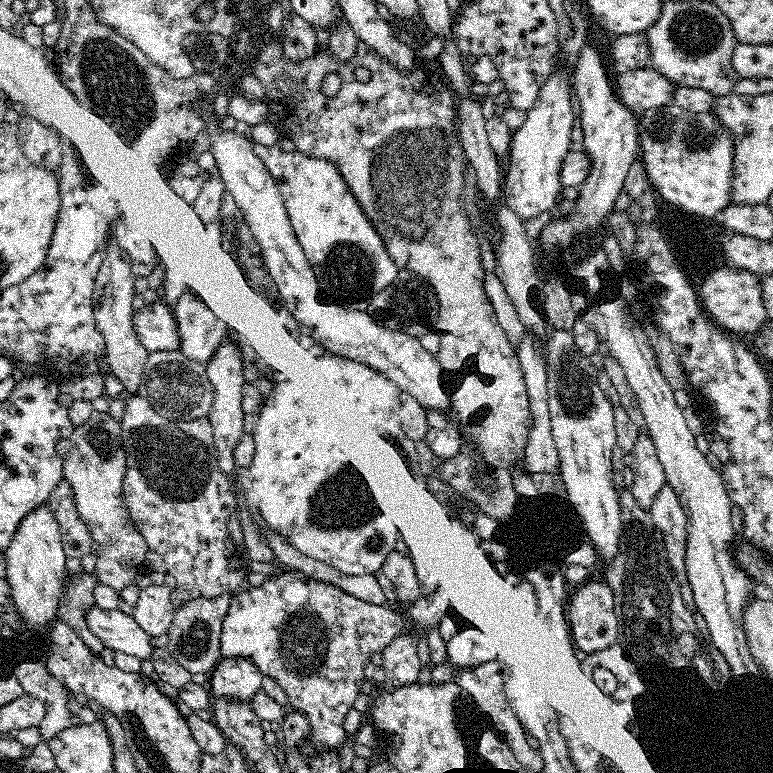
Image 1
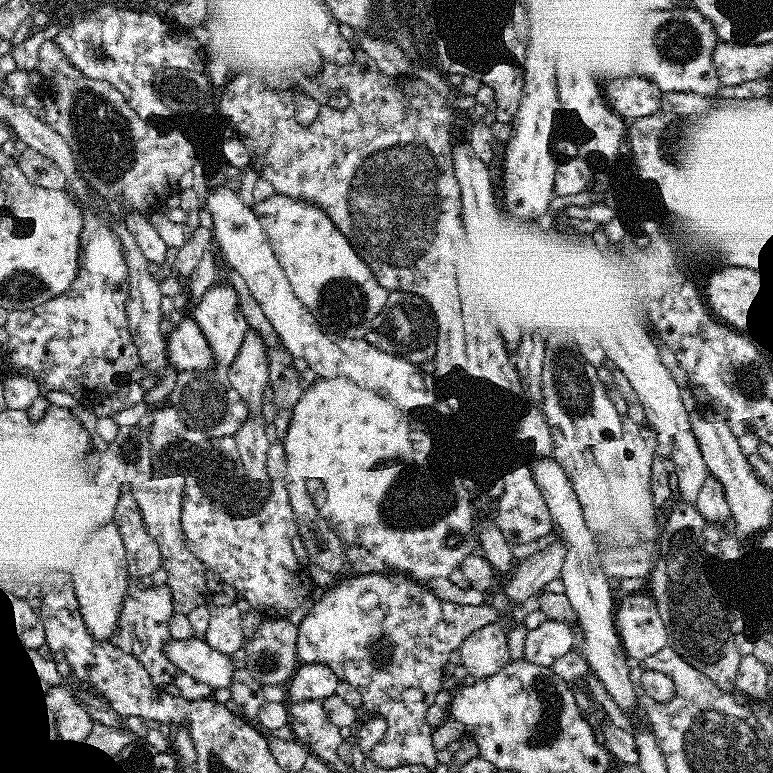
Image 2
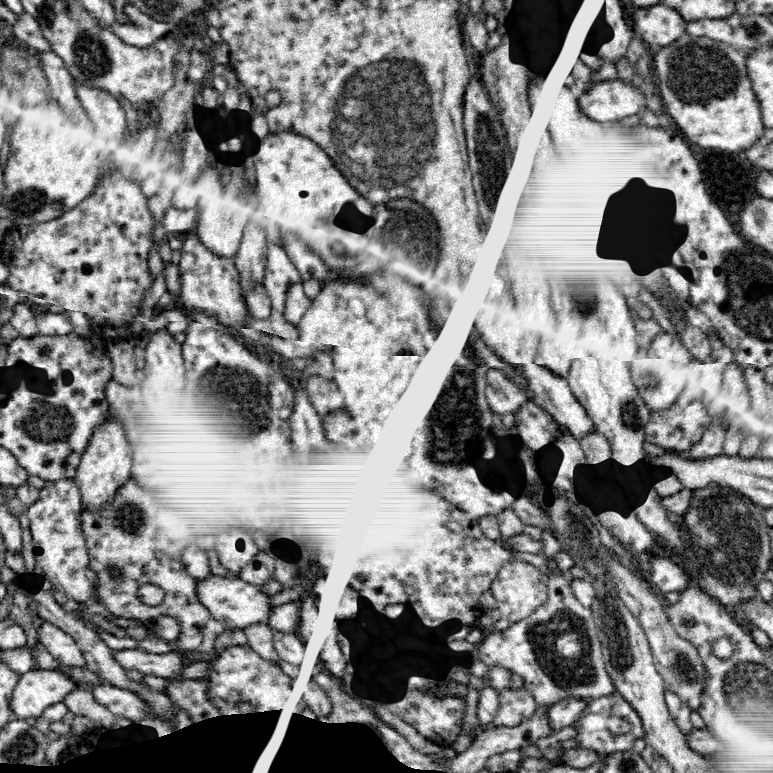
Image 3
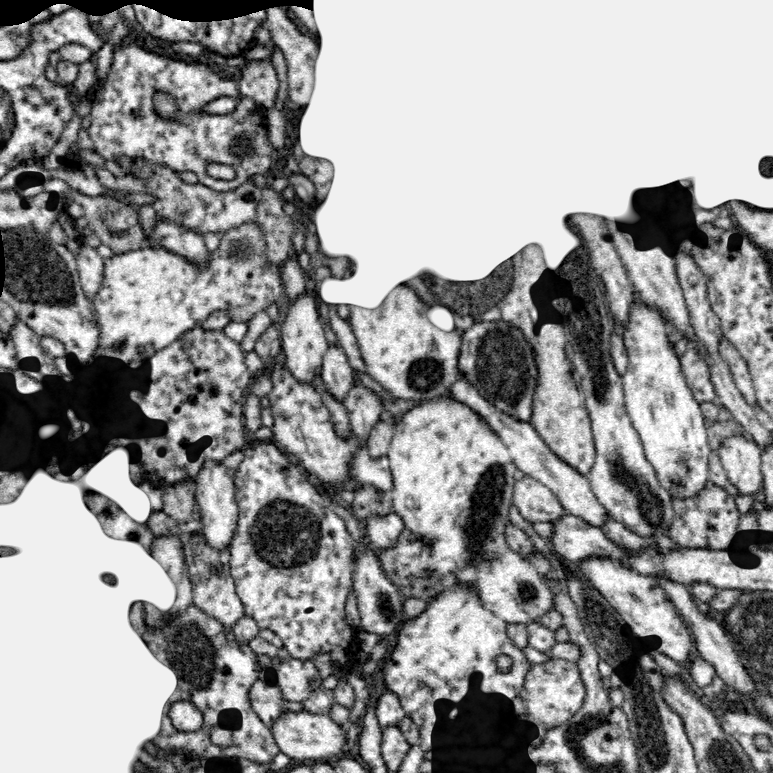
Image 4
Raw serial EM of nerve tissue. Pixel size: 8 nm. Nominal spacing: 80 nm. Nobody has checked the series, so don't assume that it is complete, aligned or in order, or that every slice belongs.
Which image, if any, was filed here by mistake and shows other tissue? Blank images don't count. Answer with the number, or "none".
none

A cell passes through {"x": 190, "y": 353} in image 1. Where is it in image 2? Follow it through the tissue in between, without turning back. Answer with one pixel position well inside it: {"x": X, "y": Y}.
{"x": 222, "y": 323}

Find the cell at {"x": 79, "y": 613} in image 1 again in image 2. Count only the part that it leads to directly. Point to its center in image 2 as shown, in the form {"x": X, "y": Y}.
{"x": 144, "y": 628}

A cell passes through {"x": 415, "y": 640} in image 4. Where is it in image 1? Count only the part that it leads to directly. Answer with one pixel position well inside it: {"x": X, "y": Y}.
{"x": 315, "y": 641}

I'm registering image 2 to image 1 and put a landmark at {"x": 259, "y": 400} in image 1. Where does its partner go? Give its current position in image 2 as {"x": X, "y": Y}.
{"x": 285, "y": 414}

